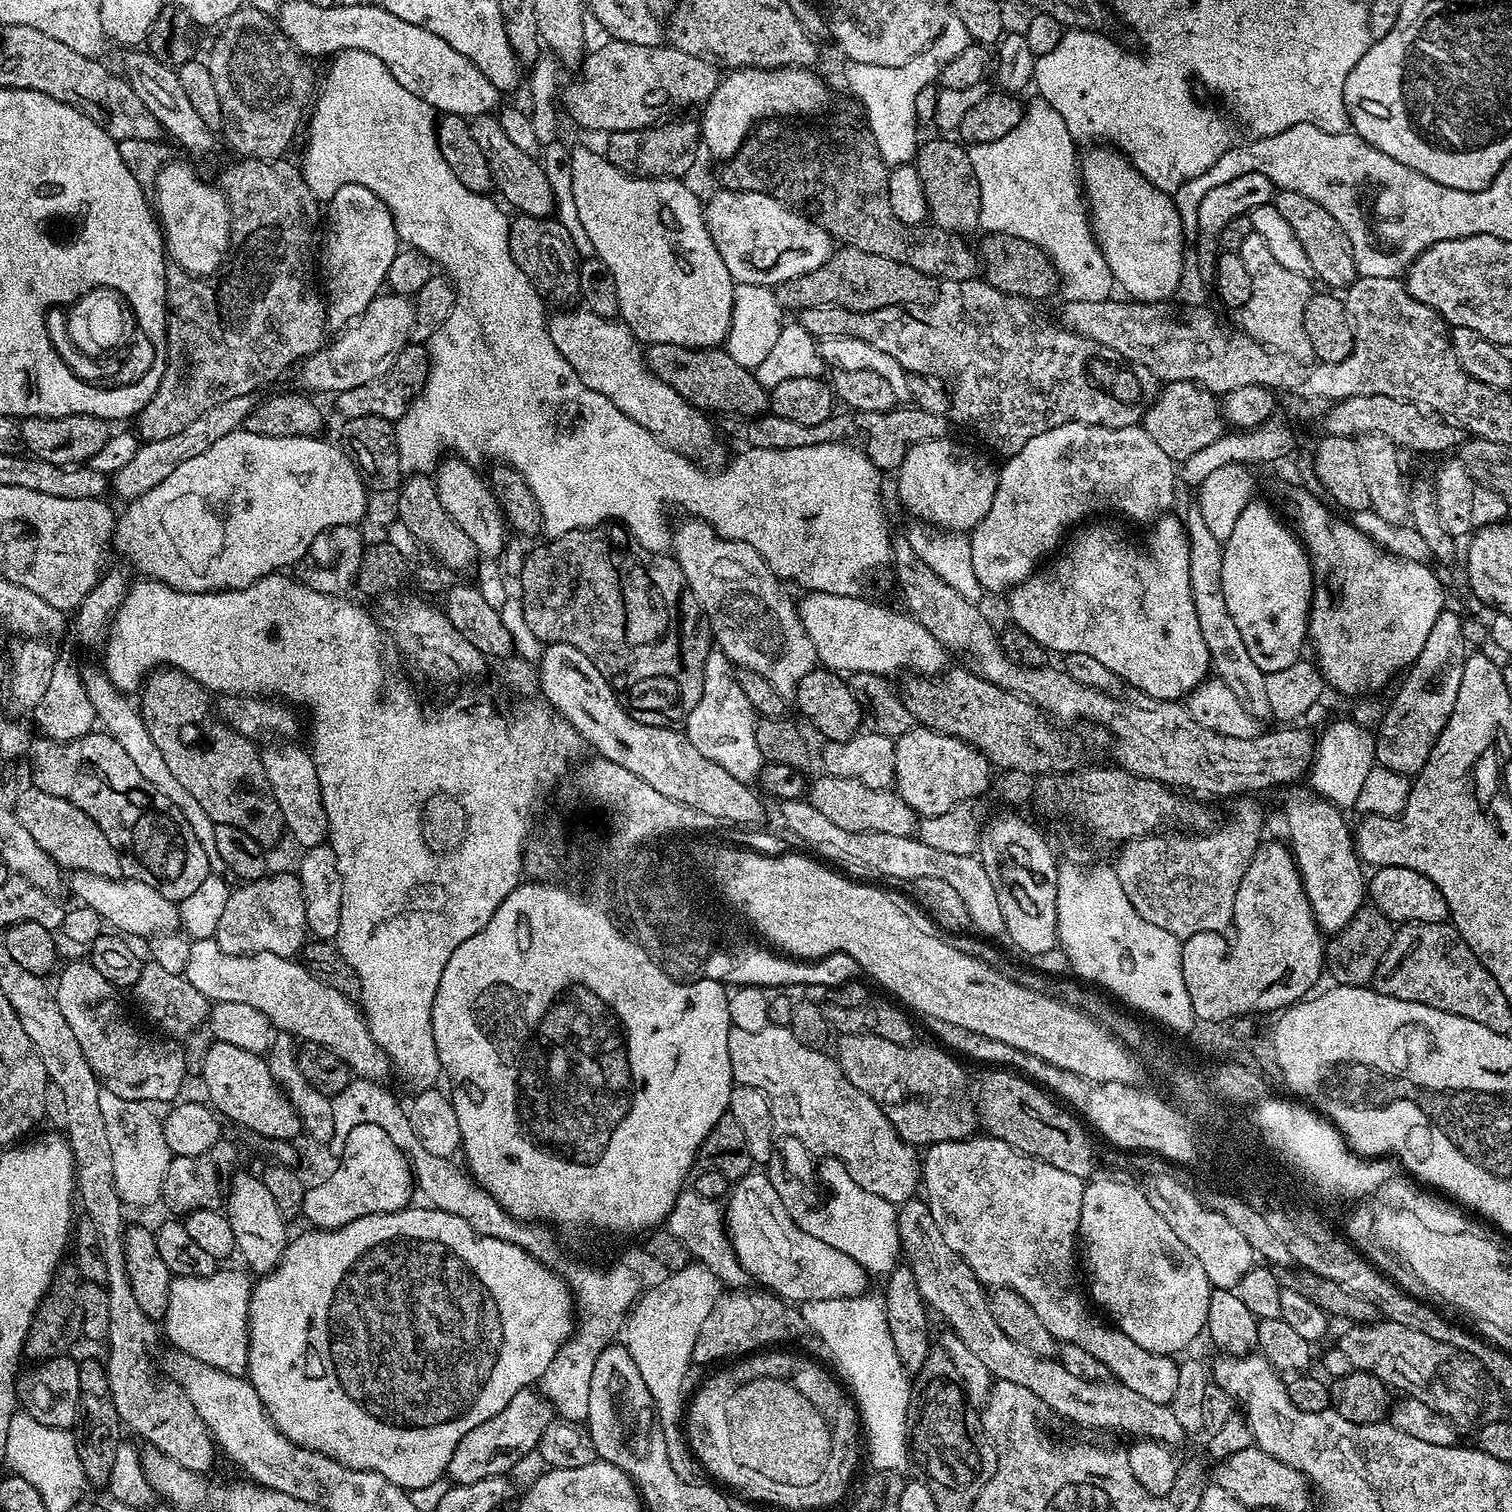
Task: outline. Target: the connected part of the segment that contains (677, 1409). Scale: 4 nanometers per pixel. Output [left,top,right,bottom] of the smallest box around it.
[622,1262,722,1484]

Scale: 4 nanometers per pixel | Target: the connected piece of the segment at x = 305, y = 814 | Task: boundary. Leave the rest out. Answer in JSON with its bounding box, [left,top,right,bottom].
[260,742,328,849]

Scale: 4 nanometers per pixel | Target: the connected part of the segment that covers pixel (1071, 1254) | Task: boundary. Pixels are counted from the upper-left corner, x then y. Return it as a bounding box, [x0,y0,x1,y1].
[922,1134,1180,1405]

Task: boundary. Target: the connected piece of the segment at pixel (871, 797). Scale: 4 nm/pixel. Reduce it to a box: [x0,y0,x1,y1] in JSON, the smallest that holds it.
[806,774,918,836]

